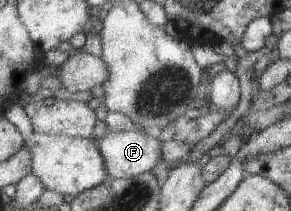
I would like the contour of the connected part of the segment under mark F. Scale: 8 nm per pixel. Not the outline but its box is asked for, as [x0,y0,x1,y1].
[98,129,165,180]

